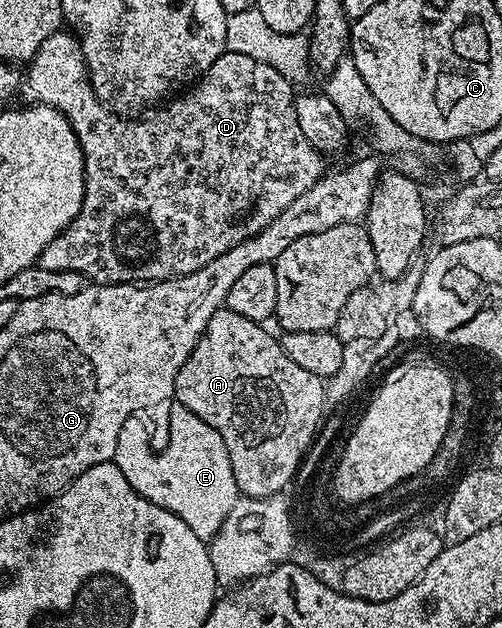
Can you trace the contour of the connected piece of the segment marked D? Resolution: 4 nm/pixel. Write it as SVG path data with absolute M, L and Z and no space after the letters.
M69 30L53 31L38 46L34 56L29 59L27 67L30 67L24 71L24 95L26 91L27 97L30 98L27 100L34 105L55 107L72 125L84 157L84 197L80 213L76 213L74 220L47 245L37 261L37 266L49 271L75 271L94 285L99 283L145 285L187 275L208 265L208 261L220 257L220 253L232 249L236 244L250 239L253 235L259 235L268 225L272 225L272 221L276 221L276 217L280 217L280 213L284 213L284 209L288 209L288 205L292 205L292 201L296 201L296 197L300 197L300 193L308 193L308 189L312 189L312 185L316 185L316 181L321 179L327 170L327 160L321 150L313 147L300 129L300 121L296 117L294 108L295 84L277 72L272 65L245 56L244 53L223 51L193 85L175 94L165 105L141 117L120 116L94 96L82 46L78 36Z

